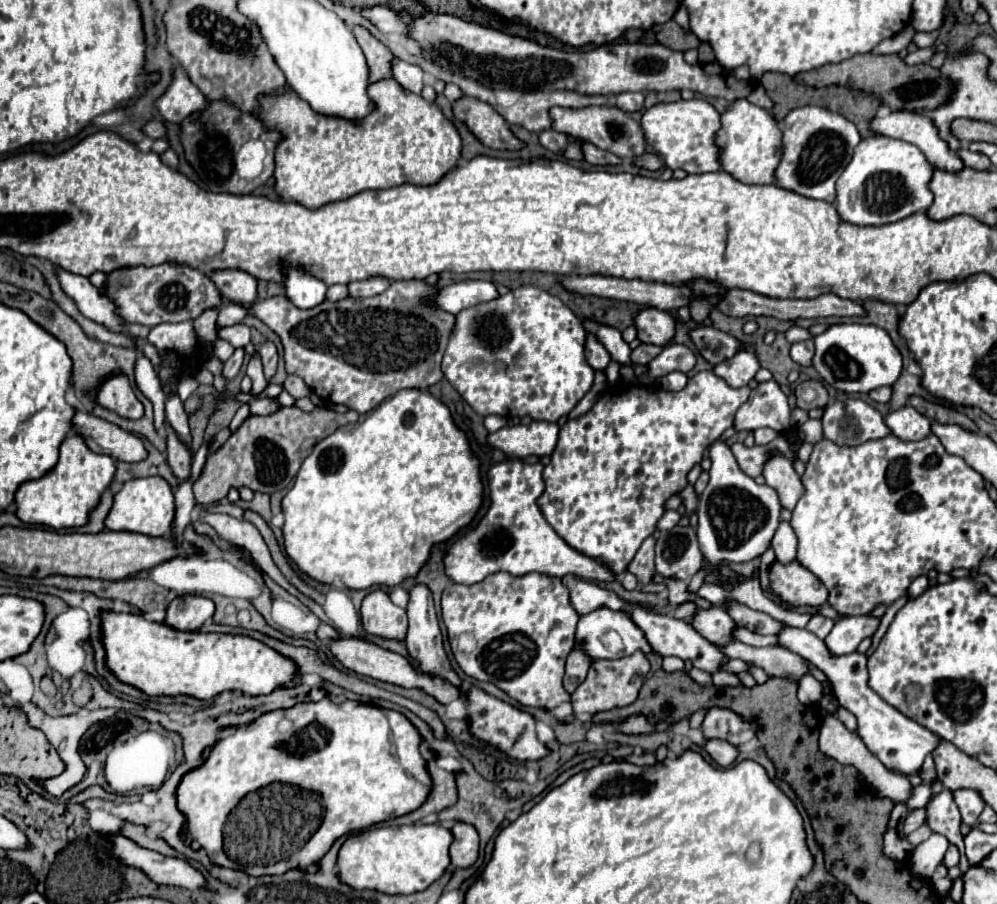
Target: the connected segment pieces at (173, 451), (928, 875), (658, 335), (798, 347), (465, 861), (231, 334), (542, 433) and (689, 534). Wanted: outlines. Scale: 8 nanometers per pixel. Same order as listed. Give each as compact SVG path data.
M167 427L167 463L173 469L175 477L183 483L191 477L191 453L183 443L179 443L177 435Z
M933 833L927 841L923 841L921 845L915 847L915 855L913 859L909 861L911 865L911 871L919 877L919 879L927 879L931 881L933 879L933 873L939 865L937 857L941 857L947 849L949 849L949 839L943 837L943 835L937 835Z
M659 309L641 311L635 319L635 327L637 327L637 337L641 339L641 343L649 343L649 345L665 347L675 337L673 315Z
M803 341L803 343L795 343L791 347L791 359L795 363L799 363L801 367L811 367L813 365L813 355L815 355L815 345L813 341Z
M455 821L451 827L453 833L453 843L449 849L451 863L455 867L469 867L475 863L477 853L479 853L479 835L475 827L463 821Z
M239 323L239 325L233 325L233 327L221 329L219 331L219 339L229 341L233 347L245 347L251 341L251 331L249 331L247 325Z
M531 421L529 425L503 427L495 433L489 433L487 441L507 453L509 457L547 457L555 451L559 441L559 425Z
M675 525L669 531L661 531L657 537L657 545L655 545L655 567L657 573L665 579L691 579L703 565L703 555L699 551L699 543L697 543L697 535L695 529L691 525Z

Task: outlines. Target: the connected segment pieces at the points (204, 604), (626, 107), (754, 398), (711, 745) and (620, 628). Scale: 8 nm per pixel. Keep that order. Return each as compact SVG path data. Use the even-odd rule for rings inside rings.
M181 595L169 603L165 625L177 631L197 631L213 613L215 605L211 599L201 595Z
M621 93L617 95L617 107L623 111L643 111L645 95L643 93Z
M775 381L759 383L751 391L747 403L743 403L735 415L735 431L753 431L759 427L771 427L775 431L785 431L791 425L791 407L785 393Z
M709 739L709 741L705 741L705 751L721 767L731 767L737 761L737 755L739 755L737 747L733 747L727 741L721 741L721 739Z
M599 609L581 617L577 623L575 639L577 639L577 647L583 647L593 659L609 659L609 657L617 659L617 657L631 655L637 649L643 651L645 655L657 655L657 651L649 645L643 631L635 627L629 615L623 615L621 611L611 611L611 609ZM609 631L615 631L623 641L623 649L617 653L613 653L601 639Z

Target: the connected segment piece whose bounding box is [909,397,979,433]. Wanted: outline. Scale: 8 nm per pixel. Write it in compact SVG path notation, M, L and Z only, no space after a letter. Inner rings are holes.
M911 397L909 403L911 403L919 413L923 413L925 417L929 417L929 419L933 419L933 421L937 421L937 423L949 423L949 425L953 423L953 425L959 425L959 427L963 427L963 429L967 429L967 431L979 433L977 425L975 425L967 415L963 415L963 413L951 409L951 407L925 401L923 397Z

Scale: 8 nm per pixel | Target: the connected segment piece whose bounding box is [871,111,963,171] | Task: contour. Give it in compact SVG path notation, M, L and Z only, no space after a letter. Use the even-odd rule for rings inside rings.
M905 111L885 113L873 119L871 129L881 135L917 145L925 153L931 165L937 165L945 171L957 171L959 167L963 167L963 161L951 155L947 143L939 139L935 125L923 115L905 113Z

